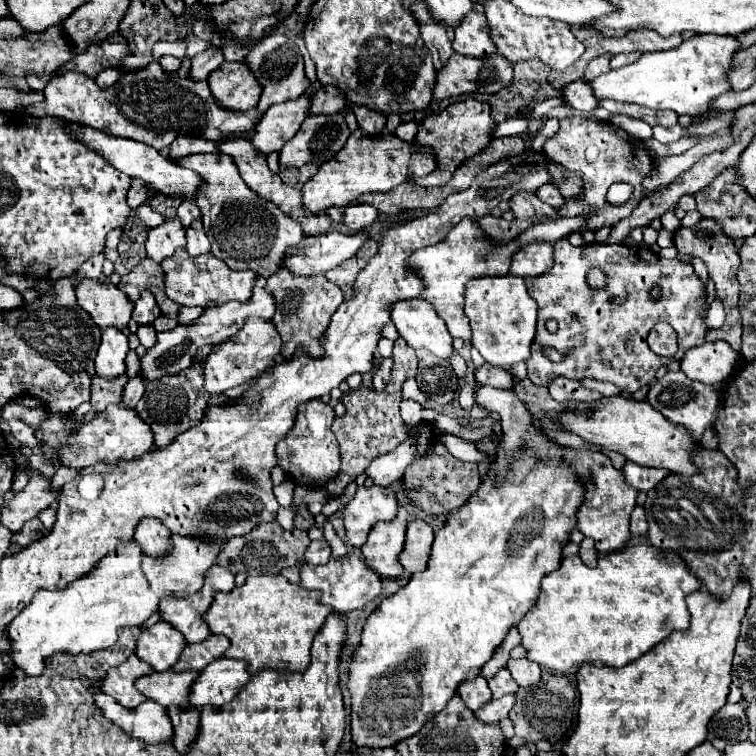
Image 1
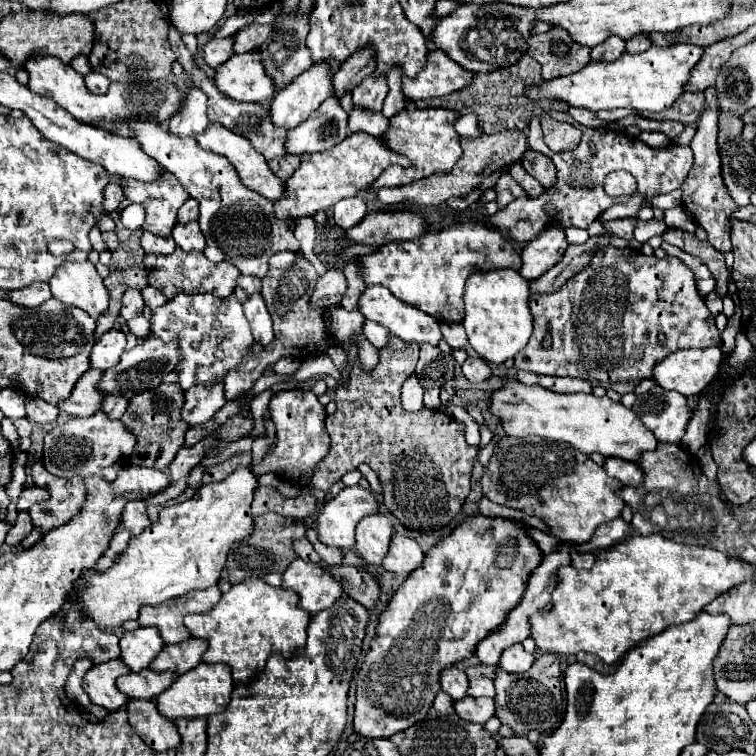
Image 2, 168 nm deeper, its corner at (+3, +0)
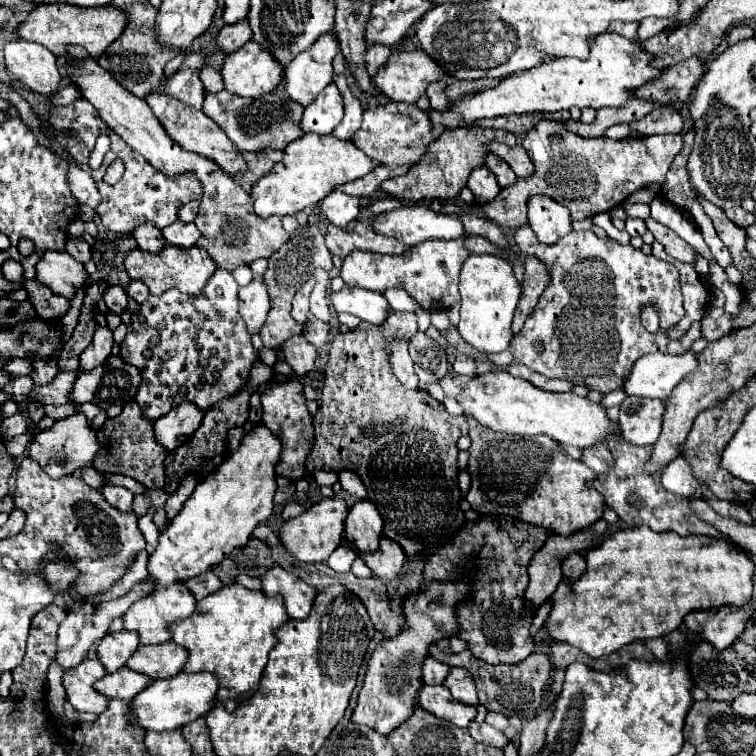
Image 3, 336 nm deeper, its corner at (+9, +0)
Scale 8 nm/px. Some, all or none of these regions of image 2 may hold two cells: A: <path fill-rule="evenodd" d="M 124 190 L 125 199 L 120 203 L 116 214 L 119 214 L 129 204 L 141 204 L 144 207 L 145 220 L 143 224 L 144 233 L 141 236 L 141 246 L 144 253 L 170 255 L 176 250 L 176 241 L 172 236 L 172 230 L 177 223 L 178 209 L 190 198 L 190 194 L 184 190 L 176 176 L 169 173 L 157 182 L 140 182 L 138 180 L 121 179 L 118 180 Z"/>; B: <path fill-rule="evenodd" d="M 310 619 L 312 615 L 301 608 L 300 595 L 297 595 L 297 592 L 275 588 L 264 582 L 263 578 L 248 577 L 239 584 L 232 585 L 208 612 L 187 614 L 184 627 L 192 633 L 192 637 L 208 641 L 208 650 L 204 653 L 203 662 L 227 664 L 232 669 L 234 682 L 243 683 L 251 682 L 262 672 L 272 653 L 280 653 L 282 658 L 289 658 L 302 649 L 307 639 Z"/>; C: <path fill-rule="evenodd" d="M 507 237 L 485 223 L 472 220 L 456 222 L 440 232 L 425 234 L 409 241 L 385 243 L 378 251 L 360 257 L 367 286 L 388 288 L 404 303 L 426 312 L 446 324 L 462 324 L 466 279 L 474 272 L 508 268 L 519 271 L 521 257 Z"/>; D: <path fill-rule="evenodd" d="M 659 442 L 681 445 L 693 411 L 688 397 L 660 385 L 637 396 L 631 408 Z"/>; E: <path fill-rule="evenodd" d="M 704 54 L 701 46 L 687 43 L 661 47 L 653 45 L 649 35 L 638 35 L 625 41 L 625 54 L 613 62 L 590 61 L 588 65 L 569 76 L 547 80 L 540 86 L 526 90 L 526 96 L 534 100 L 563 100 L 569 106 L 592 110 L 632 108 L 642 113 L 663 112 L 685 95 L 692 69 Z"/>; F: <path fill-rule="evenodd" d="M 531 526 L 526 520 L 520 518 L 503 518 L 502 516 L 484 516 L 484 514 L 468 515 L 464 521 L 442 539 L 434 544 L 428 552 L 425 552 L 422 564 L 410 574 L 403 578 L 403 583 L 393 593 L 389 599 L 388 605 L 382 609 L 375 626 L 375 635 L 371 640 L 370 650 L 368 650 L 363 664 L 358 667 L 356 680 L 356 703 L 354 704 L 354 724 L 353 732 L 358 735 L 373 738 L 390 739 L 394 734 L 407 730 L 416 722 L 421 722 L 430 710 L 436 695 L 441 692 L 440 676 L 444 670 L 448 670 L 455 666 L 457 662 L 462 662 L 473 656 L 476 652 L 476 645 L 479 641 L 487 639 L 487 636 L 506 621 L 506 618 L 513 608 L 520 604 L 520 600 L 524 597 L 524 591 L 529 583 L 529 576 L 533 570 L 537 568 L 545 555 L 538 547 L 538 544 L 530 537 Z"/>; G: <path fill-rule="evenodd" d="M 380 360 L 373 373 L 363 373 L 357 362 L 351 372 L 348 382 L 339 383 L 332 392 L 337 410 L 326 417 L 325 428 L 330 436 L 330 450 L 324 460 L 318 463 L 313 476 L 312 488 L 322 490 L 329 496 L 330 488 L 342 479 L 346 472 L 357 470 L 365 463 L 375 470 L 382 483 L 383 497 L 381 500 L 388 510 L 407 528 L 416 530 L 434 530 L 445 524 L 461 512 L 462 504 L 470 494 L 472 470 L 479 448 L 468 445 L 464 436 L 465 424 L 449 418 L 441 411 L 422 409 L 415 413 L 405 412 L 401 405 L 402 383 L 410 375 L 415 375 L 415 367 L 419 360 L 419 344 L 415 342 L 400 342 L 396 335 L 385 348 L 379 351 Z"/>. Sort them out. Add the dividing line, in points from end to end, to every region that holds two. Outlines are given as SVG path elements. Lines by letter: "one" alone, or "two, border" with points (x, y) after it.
A: two, border (145, 231), (151, 231), (158, 235), (171, 233)
B: one
C: one
D: one
E: two, border (652, 45), (637, 53), (625, 53)
F: one
G: one

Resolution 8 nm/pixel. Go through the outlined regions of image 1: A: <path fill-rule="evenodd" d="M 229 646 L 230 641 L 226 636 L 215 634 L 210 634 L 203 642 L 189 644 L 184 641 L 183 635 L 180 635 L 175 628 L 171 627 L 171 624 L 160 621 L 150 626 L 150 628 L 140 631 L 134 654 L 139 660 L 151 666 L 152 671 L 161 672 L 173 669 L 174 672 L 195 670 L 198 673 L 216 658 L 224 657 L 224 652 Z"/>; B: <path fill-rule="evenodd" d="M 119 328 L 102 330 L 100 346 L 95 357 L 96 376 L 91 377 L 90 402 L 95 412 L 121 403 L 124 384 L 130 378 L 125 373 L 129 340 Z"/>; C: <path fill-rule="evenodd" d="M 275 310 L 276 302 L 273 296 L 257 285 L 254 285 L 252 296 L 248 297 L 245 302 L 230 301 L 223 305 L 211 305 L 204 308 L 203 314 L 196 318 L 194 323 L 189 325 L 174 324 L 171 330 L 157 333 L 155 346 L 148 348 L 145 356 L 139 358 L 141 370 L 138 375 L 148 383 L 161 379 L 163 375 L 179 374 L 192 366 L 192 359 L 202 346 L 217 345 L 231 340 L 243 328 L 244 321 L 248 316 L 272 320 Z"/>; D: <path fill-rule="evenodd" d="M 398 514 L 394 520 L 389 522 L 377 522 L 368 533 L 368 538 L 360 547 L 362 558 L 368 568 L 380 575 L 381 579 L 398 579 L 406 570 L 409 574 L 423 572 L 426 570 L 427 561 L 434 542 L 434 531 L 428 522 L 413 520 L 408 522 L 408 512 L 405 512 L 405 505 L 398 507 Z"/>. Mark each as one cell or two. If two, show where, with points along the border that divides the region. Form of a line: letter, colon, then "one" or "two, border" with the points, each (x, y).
A: two, border (187, 642), (179, 655), (172, 668)
B: two, border (124, 374), (110, 379), (96, 375)
C: one
D: two, border (408, 522), (405, 526), (402, 549), (397, 556), (398, 563), (404, 569)

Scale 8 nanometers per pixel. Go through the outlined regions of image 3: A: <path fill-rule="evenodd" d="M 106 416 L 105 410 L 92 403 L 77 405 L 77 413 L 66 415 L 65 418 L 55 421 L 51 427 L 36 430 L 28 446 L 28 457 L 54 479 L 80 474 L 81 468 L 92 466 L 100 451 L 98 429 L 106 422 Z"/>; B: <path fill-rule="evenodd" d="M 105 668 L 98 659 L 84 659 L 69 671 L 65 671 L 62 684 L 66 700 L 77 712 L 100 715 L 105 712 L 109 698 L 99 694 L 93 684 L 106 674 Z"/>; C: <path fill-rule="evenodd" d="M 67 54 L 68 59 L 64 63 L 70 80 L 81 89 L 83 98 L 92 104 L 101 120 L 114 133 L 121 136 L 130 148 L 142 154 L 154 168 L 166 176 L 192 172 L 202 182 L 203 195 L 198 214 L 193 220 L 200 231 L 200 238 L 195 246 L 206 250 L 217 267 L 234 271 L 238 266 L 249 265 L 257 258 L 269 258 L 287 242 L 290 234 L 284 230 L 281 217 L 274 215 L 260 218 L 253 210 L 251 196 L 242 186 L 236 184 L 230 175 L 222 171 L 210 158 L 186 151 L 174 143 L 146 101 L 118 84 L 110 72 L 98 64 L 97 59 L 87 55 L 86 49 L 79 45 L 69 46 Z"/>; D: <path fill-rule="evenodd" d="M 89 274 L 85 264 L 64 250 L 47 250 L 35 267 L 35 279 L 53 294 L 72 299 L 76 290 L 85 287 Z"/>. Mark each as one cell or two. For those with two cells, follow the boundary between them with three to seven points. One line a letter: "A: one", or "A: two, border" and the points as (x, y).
A: two, border (77, 411), (87, 420), (97, 431)
B: one
C: one
D: one

